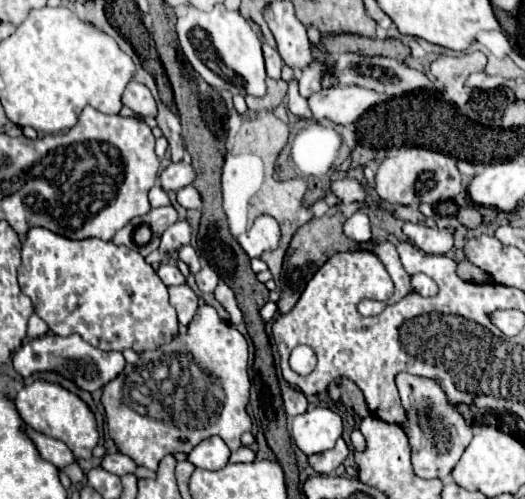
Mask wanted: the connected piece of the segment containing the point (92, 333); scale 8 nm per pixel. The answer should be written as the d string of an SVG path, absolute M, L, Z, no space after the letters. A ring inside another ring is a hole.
M30 228L26 240L22 242L22 266L18 268L20 290L32 300L34 312L48 324L48 328L58 336L78 334L88 344L100 350L134 350L142 354L144 350L158 350L162 344L172 342L178 334L176 310L168 302L168 288L160 282L154 268L144 260L144 256L132 248L116 246L114 242L104 242L98 238L68 240L46 228Z

